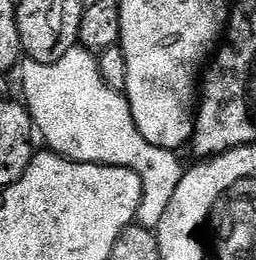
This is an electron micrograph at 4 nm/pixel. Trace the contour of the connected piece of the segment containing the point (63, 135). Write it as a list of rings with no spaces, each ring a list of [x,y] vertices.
[[[75,47],[63,55],[55,63],[39,63],[28,59],[19,65],[21,73],[21,89],[25,92],[23,104],[29,111],[33,128],[46,141],[52,152],[66,157],[68,161],[82,161],[88,165],[118,165],[135,171],[141,180],[141,202],[137,212],[136,224],[155,227],[167,215],[167,207],[171,207],[171,199],[175,199],[175,191],[184,179],[187,169],[181,166],[181,161],[172,149],[155,147],[139,135],[139,127],[131,115],[128,100],[122,94],[111,91],[107,83],[103,83],[103,75],[97,70],[97,58],[85,49]]]

